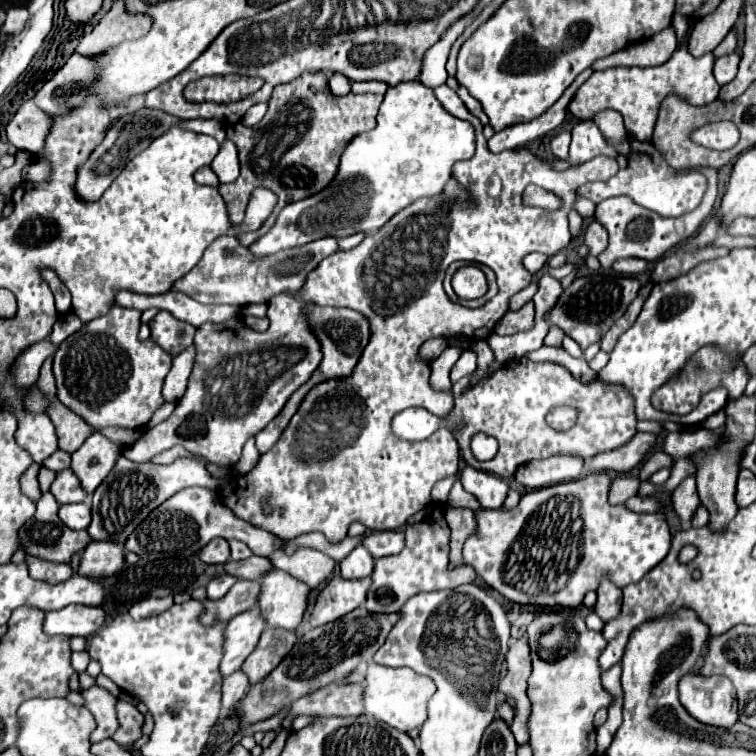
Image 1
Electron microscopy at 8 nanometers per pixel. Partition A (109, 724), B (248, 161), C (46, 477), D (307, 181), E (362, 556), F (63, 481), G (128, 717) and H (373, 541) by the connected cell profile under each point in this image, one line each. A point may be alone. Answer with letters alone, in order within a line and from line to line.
A
B D
C
E
F
G
H

